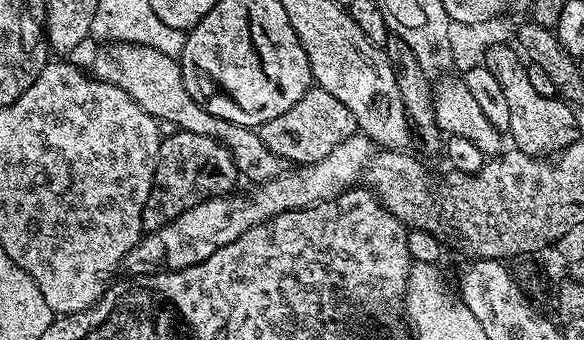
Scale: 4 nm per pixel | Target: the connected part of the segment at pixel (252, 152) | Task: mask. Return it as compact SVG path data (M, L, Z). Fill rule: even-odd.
M111 43L95 57L94 76L100 81L108 81L121 87L150 117L160 122L175 125L176 130L211 137L226 146L235 161L236 170L243 173L251 183L262 183L280 177L285 172L285 162L265 147L254 128L239 125L226 117L210 113L202 100L192 90L185 87L182 64L176 58L165 55L151 47L130 43Z

